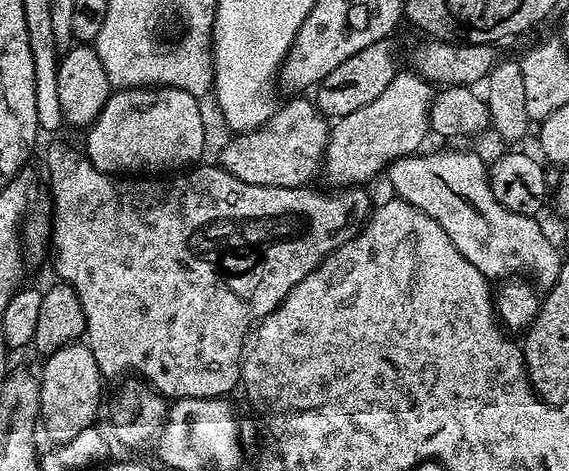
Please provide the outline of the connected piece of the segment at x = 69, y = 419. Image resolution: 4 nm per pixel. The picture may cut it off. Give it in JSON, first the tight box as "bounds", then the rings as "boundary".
{"bounds":[38,340,102,444],"boundary":[[[77,340],[71,346],[58,348],[58,352],[47,355],[43,359],[44,371],[39,371],[38,381],[40,384],[40,417],[42,430],[48,433],[52,444],[69,442],[78,436],[87,426],[93,425],[97,420],[96,413],[100,410],[100,382],[102,375],[98,368],[98,360],[94,360],[94,352],[83,341]]]}

